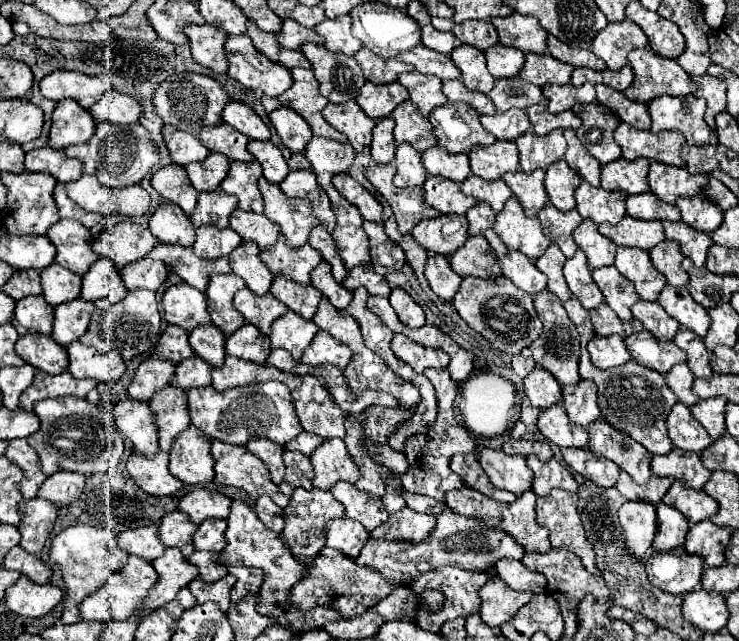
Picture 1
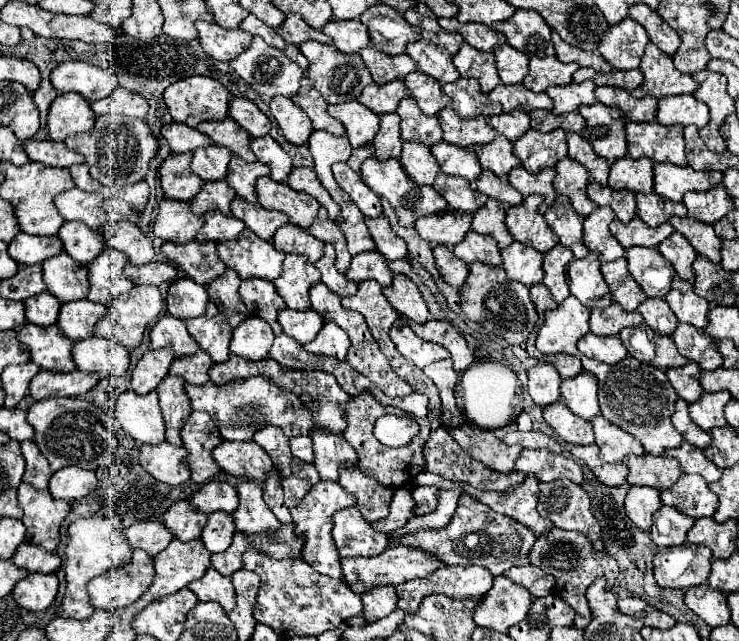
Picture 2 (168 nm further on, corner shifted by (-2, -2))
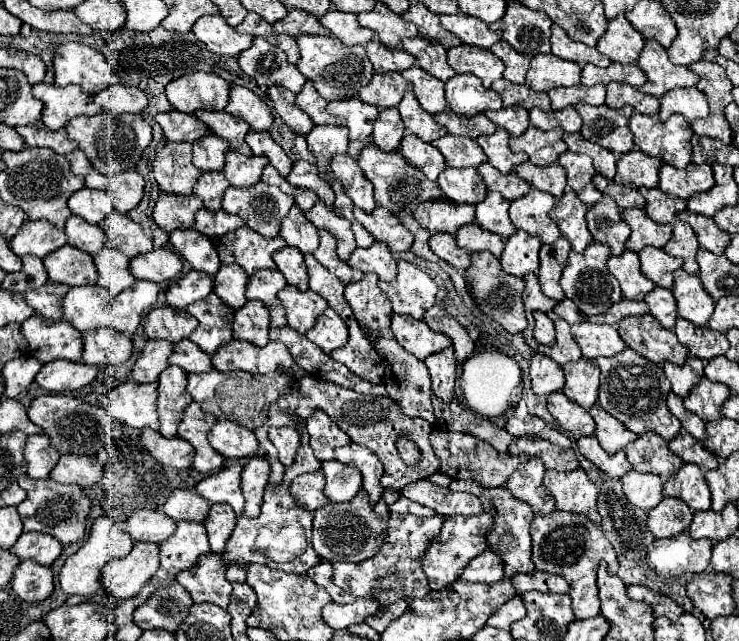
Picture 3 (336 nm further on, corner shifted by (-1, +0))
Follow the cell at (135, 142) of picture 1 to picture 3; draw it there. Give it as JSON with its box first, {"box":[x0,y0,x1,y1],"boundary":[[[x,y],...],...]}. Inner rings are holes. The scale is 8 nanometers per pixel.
{"box":[67,111,151,175],"boundary":[[[101,111],[93,117],[81,117],[69,121],[67,137],[71,141],[77,141],[79,149],[87,155],[87,159],[99,173],[111,175],[111,173],[123,173],[127,169],[135,169],[143,149],[151,143],[151,125],[143,119],[143,115],[131,115],[131,113],[111,115]]]}

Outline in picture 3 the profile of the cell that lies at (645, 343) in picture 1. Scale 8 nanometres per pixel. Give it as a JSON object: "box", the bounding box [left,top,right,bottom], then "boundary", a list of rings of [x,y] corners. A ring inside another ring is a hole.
{"box":[619,313,687,365],"boundary":[[[649,313],[623,319],[619,335],[627,347],[653,363],[669,361],[681,365],[687,359],[687,349],[677,341],[677,335],[663,329]]]}

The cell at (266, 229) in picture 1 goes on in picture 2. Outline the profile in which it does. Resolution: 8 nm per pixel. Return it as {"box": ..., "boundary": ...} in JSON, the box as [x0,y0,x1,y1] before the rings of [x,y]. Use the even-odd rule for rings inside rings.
{"box":[230,197,288,241],"boundary":[[[242,197],[232,199],[230,211],[236,219],[244,221],[250,231],[254,231],[260,239],[266,239],[266,241],[270,241],[274,231],[288,221],[286,213],[266,211],[260,203],[246,203],[246,199]]]}

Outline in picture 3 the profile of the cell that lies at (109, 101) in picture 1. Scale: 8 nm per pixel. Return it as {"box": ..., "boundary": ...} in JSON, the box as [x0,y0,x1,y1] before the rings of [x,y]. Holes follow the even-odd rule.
{"box":[95,83,147,115],"boundary":[[[121,83],[109,85],[101,93],[97,93],[95,103],[99,103],[105,111],[119,115],[119,113],[141,113],[147,107],[147,97],[137,87],[125,87]]]}

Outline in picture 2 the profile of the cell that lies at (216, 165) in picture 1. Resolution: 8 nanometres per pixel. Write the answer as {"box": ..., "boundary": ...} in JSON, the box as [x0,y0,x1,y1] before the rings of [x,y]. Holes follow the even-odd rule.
{"box":[190,145,232,181],"boundary":[[[208,145],[208,147],[200,147],[198,151],[194,151],[190,165],[192,165],[192,171],[202,181],[214,181],[214,179],[226,177],[230,157],[232,157],[230,149],[222,145]]]}

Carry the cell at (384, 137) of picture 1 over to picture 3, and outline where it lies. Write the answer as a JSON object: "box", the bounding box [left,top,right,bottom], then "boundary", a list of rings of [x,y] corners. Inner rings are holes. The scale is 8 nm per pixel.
{"box":[373,107,405,151],"boundary":[[[397,107],[381,111],[373,129],[373,143],[381,151],[393,151],[393,149],[399,149],[403,135],[405,135],[405,127]]]}

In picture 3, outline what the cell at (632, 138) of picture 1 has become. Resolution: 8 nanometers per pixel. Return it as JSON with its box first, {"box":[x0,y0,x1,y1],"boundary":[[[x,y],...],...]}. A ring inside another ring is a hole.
{"box":[629,113,693,169],"boundary":[[[635,113],[629,119],[629,129],[635,135],[635,147],[649,157],[659,157],[663,163],[685,169],[691,163],[693,129],[681,115],[659,121],[657,115]]]}

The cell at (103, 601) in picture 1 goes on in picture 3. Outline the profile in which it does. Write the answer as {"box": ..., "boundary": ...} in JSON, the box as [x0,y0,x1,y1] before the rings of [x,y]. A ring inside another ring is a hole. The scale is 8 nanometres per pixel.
{"box":[103,543,159,601],"boundary":[[[135,543],[125,559],[109,561],[103,569],[107,593],[117,601],[135,597],[143,585],[153,577],[159,565],[159,547],[149,543]]]}

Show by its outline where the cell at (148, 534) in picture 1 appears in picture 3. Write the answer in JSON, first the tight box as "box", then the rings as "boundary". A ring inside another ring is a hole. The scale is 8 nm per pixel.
{"box":[127,509,175,543],"boundary":[[[137,509],[127,519],[127,533],[133,541],[147,541],[147,543],[161,543],[171,537],[175,531],[175,521],[169,521],[159,511],[151,509]]]}

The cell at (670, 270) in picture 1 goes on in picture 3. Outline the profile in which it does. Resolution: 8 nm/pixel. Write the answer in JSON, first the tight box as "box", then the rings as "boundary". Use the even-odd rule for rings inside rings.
{"box":[663,221,699,275],"boundary":[[[675,221],[673,223],[673,237],[663,249],[673,257],[683,259],[683,269],[689,275],[697,275],[699,267],[697,267],[695,255],[697,255],[699,243],[697,243],[697,237],[695,237],[695,233],[693,233],[693,229],[689,225],[685,225],[681,221]]]}

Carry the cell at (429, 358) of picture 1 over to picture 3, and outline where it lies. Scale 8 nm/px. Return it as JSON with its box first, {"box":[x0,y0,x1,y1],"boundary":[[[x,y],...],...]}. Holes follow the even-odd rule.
{"box":[391,315,451,361],"boundary":[[[393,315],[391,317],[391,331],[397,339],[397,343],[411,355],[415,355],[419,361],[425,361],[429,355],[435,355],[447,347],[451,347],[449,337],[441,333],[433,333],[427,329],[423,321],[417,321],[413,317],[405,315]]]}

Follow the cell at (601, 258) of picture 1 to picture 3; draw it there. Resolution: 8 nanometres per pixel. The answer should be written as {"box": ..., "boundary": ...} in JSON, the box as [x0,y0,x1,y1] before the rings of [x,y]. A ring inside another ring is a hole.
{"box":[585,195,629,257],"boundary":[[[605,195],[597,205],[589,207],[585,219],[593,241],[607,245],[613,257],[625,251],[625,237],[629,237],[629,227],[621,221],[619,207],[611,197]]]}

